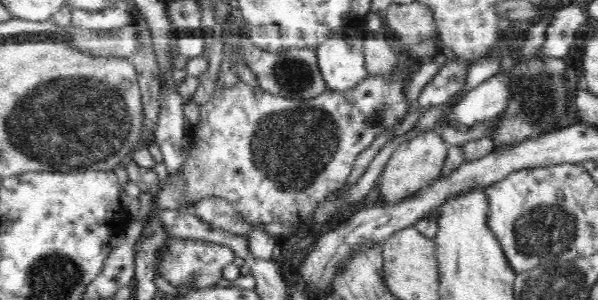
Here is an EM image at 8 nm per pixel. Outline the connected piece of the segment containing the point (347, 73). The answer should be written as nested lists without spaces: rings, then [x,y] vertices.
[[[362,26],[349,30],[343,28],[343,36],[329,38],[316,48],[318,67],[327,89],[343,92],[352,89],[358,82],[368,77],[363,48],[364,36],[360,34],[361,31]]]

